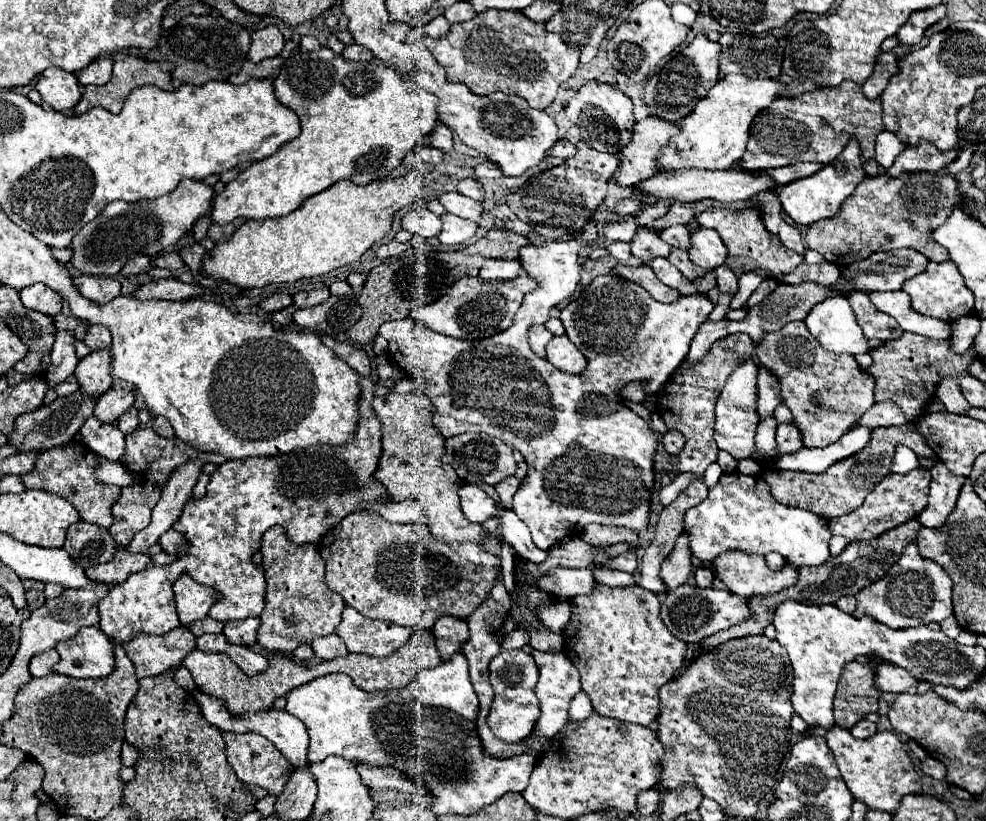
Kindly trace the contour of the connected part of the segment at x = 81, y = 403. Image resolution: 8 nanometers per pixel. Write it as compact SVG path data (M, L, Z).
M77 390L75 394L69 394L69 396L63 396L63 398L55 398L51 404L19 416L15 420L15 432L9 436L9 442L13 446L17 446L19 452L25 452L25 450L41 452L41 450L49 450L55 446L63 446L79 432L83 422L93 414L95 404L97 404L97 398L91 398L91 396L83 394L81 390Z

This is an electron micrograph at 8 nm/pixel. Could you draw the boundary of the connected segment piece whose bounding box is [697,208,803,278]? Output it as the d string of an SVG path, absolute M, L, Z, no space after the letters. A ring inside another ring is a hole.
M707 208L699 214L697 224L703 224L707 228L715 228L727 246L727 266L737 274L737 278L751 270L765 270L773 278L779 278L783 274L789 274L795 266L803 262L803 256L785 248L781 240L771 234L761 218L759 210L731 210L731 208Z

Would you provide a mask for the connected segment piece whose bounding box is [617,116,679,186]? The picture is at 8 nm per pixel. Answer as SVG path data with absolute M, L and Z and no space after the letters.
M647 116L645 120L639 120L633 126L633 138L629 146L621 152L623 160L617 172L617 182L621 186L635 186L645 178L655 176L659 172L659 166L655 166L659 150L677 132L679 126L663 118Z

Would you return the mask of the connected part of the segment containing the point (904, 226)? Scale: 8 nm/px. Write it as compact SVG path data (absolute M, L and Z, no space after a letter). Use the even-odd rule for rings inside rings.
M915 172L891 178L879 174L865 178L855 194L843 202L839 214L829 220L819 220L807 230L807 248L817 250L827 262L847 266L855 260L863 260L879 250L915 248L933 262L945 262L947 250L931 238L931 230L941 226L957 200L961 200L959 182L951 174L943 172Z

